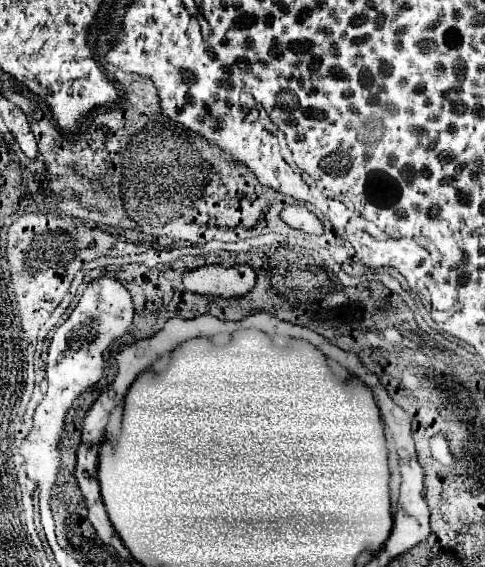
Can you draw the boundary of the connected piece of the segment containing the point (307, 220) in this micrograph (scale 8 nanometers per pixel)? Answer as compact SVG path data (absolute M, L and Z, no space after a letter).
M288 206L288 208L282 210L280 216L292 228L298 228L298 230L314 234L314 236L324 234L322 220L314 212L310 212L308 208L304 208L304 206Z

